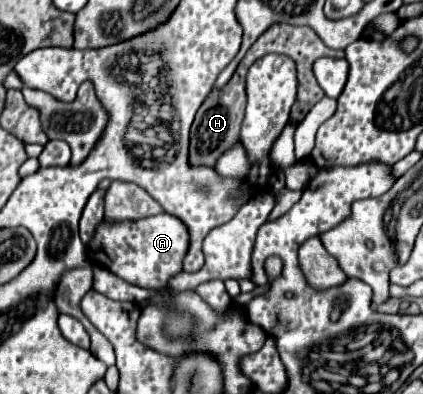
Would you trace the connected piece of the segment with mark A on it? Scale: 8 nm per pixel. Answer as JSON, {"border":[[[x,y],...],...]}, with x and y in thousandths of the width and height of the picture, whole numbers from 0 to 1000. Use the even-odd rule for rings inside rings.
{"border":[[[378,541],[378,546],[322,556],[322,561],[241,561],[227,576],[227,591],[217,596],[217,612],[203,617],[203,647],[213,668],[255,683],[260,693],[279,698],[284,708],[312,723],[326,723],[340,734],[378,734],[378,739],[392,728],[407,698],[430,688],[430,657],[440,637],[444,637],[444,581],[430,561],[421,561],[397,541]]]}

